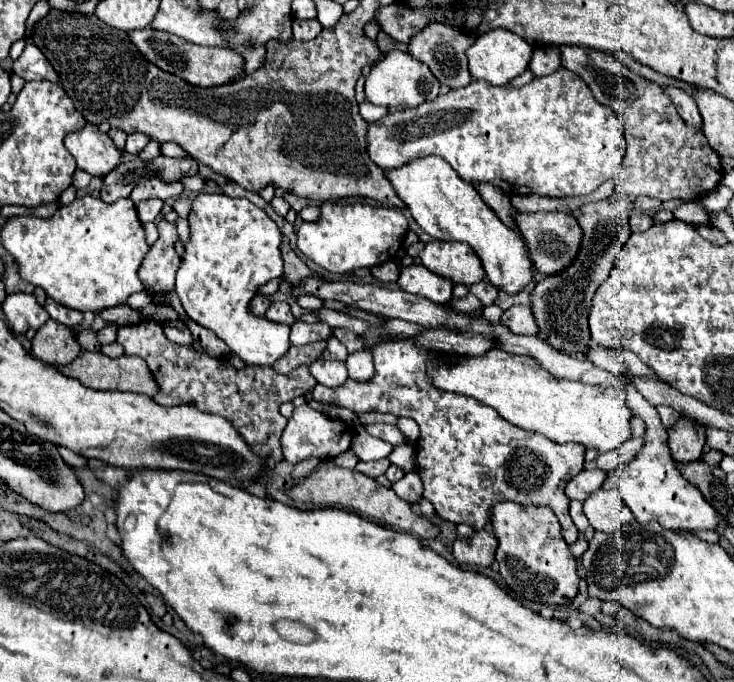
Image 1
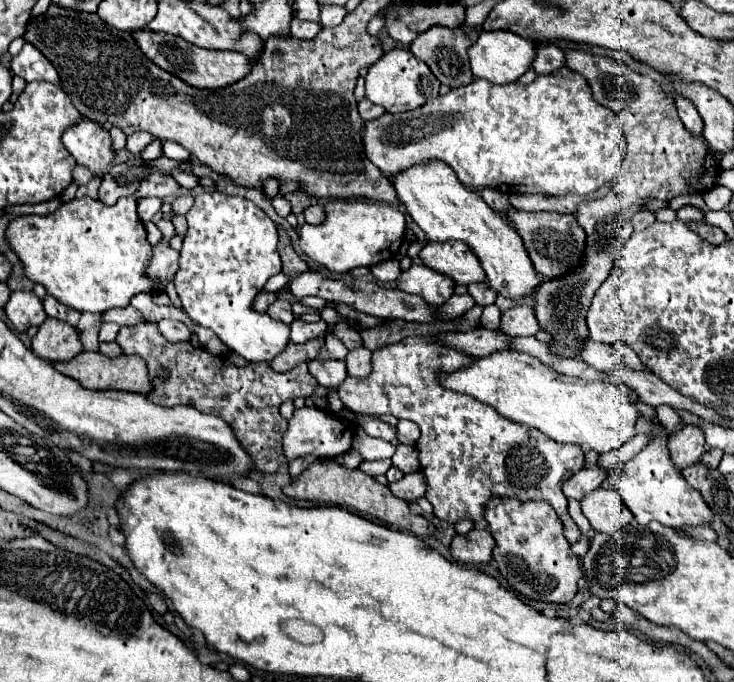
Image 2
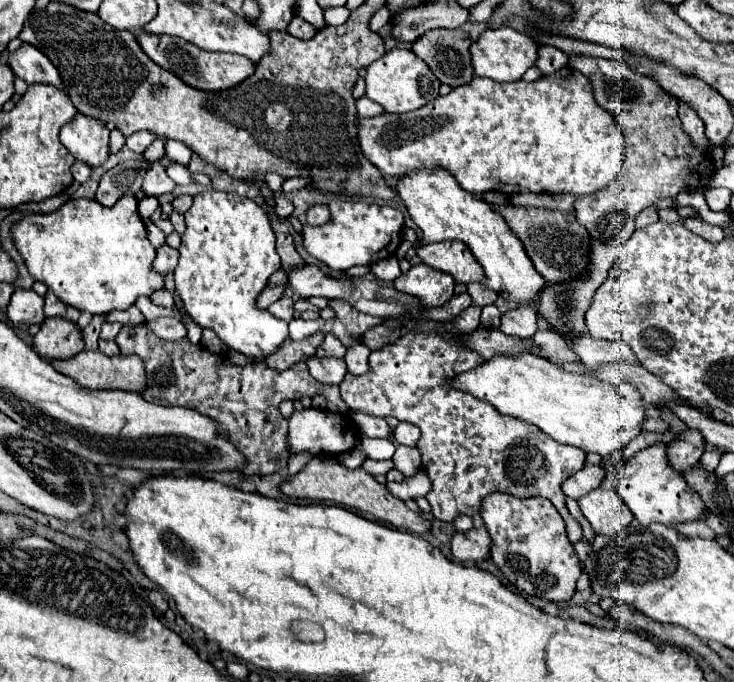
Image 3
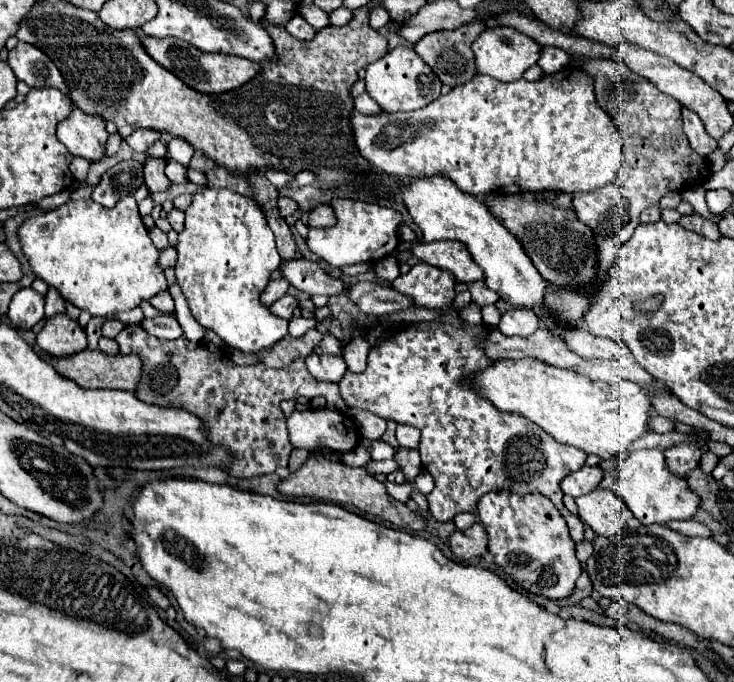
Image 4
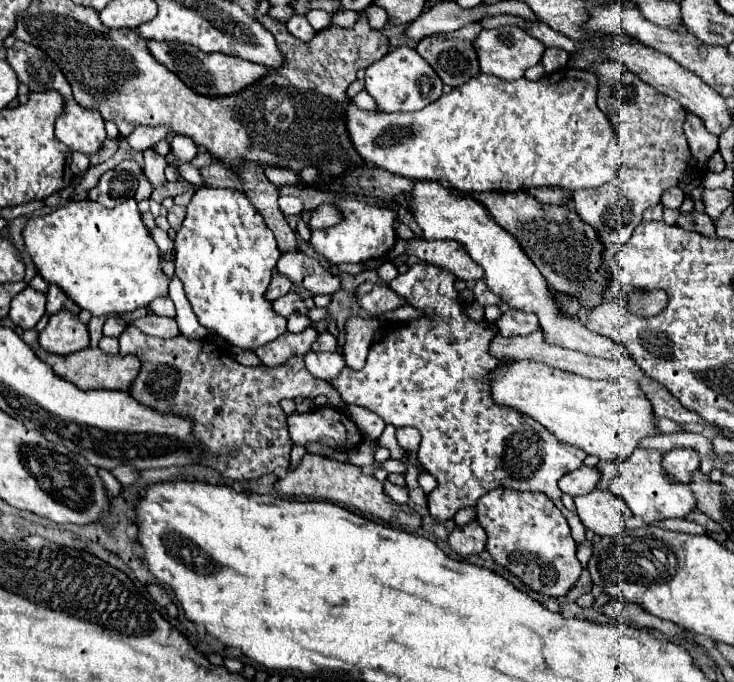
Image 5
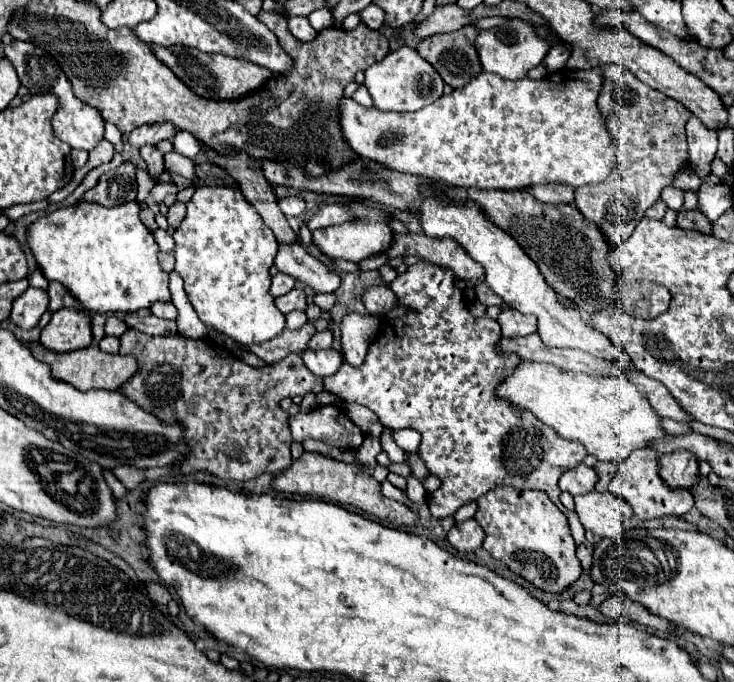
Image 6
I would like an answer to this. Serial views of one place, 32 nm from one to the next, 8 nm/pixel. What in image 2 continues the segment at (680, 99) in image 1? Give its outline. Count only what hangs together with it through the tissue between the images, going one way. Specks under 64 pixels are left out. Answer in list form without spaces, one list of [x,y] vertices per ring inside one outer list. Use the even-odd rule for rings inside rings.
[[[672,92],[672,98],[676,100],[676,108],[678,108],[678,116],[682,120],[682,124],[688,128],[688,132],[692,132],[694,136],[702,136],[702,120],[700,114],[696,112],[694,104],[690,100],[686,100],[684,96],[678,96]]]

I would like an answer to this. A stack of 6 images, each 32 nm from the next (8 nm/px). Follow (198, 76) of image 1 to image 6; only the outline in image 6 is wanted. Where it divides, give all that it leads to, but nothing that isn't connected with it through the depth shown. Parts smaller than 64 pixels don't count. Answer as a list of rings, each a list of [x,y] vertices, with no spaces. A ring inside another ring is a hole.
[[[152,46],[154,54],[198,96],[210,98],[210,100],[238,100],[248,96],[248,92],[254,92],[262,88],[274,72],[268,72],[268,68],[252,64],[248,60],[234,60],[222,54],[204,54],[194,48],[186,46],[172,46],[172,48],[160,48]]]

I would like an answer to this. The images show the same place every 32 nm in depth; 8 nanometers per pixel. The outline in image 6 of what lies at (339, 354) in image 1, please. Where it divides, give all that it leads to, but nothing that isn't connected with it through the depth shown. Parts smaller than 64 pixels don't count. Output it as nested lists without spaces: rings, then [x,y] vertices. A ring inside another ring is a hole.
[[[322,330],[316,332],[310,340],[310,348],[312,350],[324,350],[324,348],[332,348],[332,332],[330,330]]]

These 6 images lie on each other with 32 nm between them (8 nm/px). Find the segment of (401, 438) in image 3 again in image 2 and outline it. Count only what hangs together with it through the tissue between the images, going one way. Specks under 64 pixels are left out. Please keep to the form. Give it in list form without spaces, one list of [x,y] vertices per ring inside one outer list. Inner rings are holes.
[[[408,420],[398,422],[398,440],[418,440],[420,438],[420,428]]]

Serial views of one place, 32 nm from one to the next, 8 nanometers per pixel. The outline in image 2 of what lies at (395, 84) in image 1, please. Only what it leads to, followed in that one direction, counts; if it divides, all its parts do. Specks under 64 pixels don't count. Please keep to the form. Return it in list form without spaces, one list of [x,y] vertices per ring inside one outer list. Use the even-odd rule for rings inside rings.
[[[394,48],[376,60],[366,74],[366,98],[386,108],[386,112],[408,112],[424,106],[438,96],[438,78],[410,50]]]

